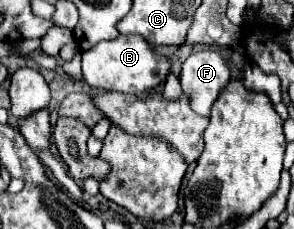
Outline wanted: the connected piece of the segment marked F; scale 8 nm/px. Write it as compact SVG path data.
M200 51L182 63L182 91L190 97L192 109L202 117L208 117L216 97L226 89L228 79L228 59L218 51Z

